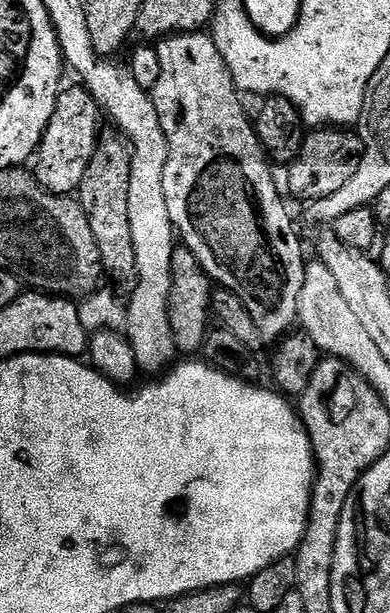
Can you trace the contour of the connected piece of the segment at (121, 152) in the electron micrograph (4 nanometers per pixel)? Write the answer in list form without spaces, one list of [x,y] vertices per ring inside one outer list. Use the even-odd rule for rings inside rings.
[[[119,129],[101,130],[96,145],[96,153],[86,169],[86,177],[78,192],[78,201],[88,215],[90,230],[94,232],[94,241],[98,241],[98,253],[102,253],[102,265],[107,278],[117,279],[128,285],[136,282],[138,257],[134,251],[134,233],[130,229],[130,169],[132,168],[132,142]]]

